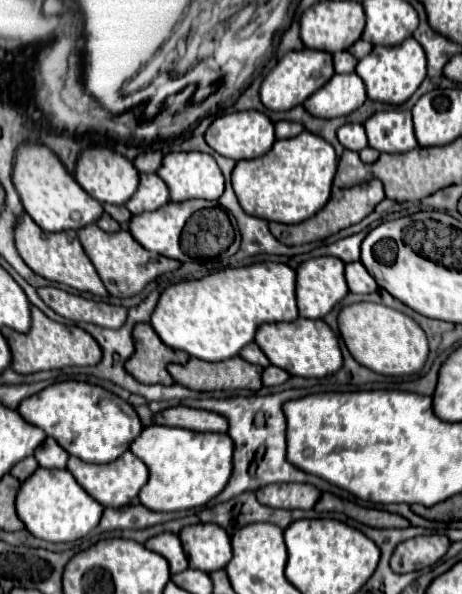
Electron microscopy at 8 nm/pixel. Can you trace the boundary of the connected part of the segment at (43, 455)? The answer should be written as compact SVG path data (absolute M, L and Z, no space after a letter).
M47 438L43 448L39 452L35 452L35 460L39 462L41 468L65 468L69 454L55 440Z

